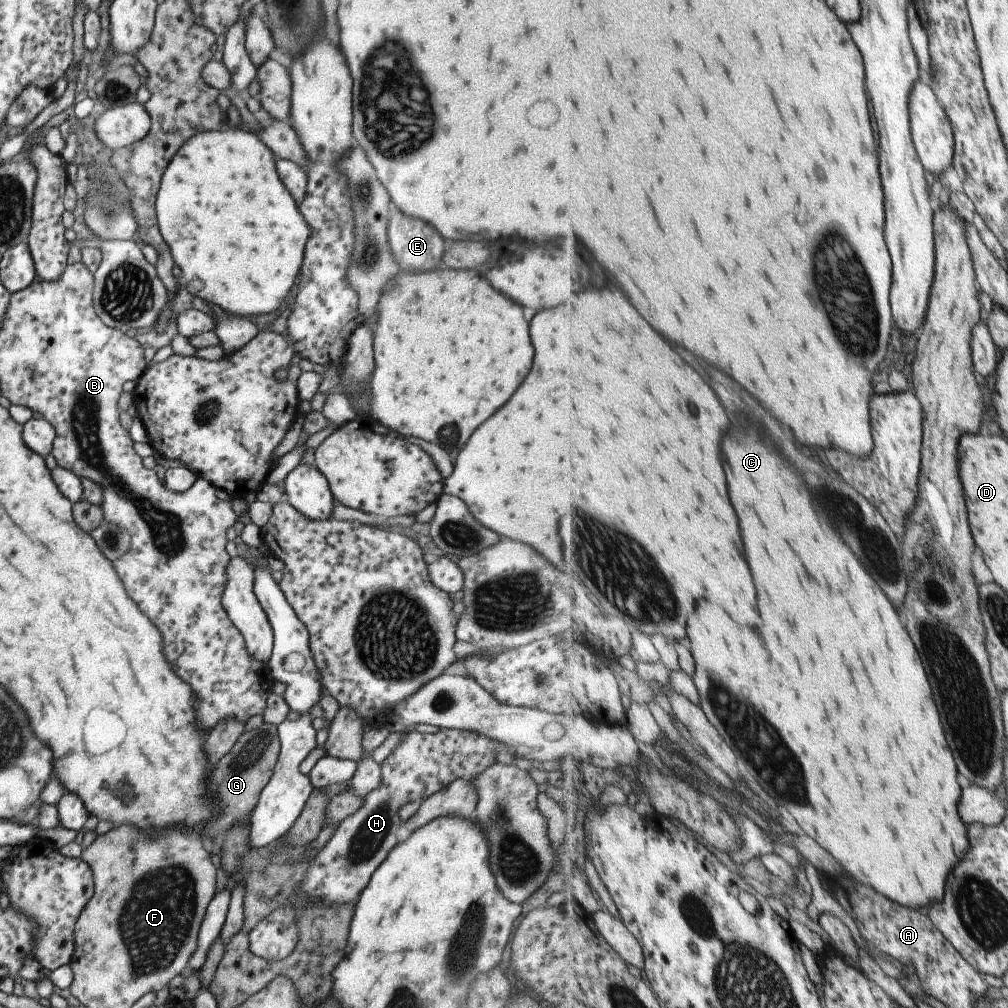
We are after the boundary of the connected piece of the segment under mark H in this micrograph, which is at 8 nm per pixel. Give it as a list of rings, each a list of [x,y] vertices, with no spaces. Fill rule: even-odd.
[[[439,728],[435,734],[421,734],[413,730],[402,732],[399,744],[379,764],[381,784],[365,794],[359,810],[339,822],[335,834],[309,862],[303,878],[287,896],[287,900],[257,922],[248,935],[248,950],[263,960],[283,960],[298,941],[295,920],[301,908],[307,904],[351,904],[355,896],[363,891],[373,870],[386,860],[389,852],[398,844],[397,830],[401,828],[402,822],[397,816],[397,810],[403,804],[416,800],[421,802],[455,779],[467,779],[483,772],[495,762],[495,754],[501,750],[503,748],[499,742],[467,730]]]

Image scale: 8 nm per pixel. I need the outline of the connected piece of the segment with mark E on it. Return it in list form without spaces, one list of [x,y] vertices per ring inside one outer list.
[[[392,207],[386,224],[386,238],[392,260],[398,271],[409,270],[410,273],[417,274],[419,270],[441,268],[441,256],[443,256],[445,242],[431,226],[427,226],[419,218],[407,216]]]

